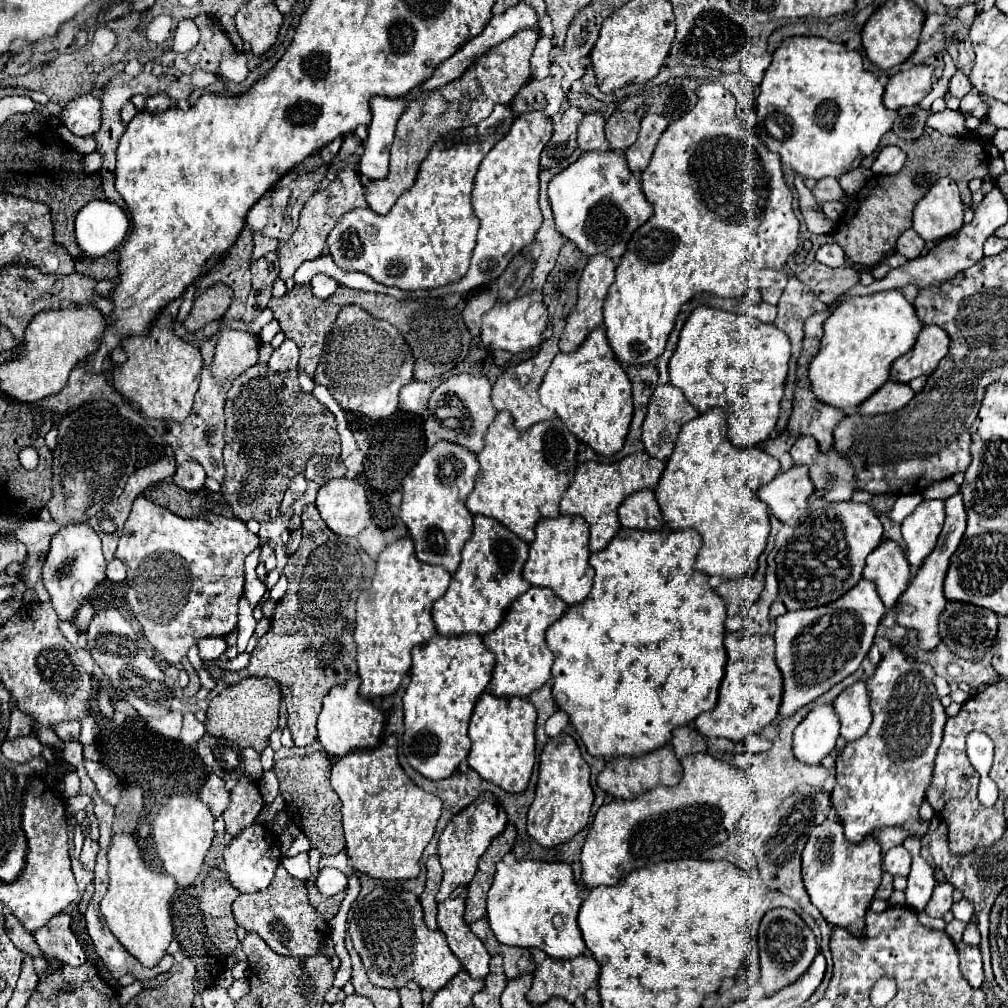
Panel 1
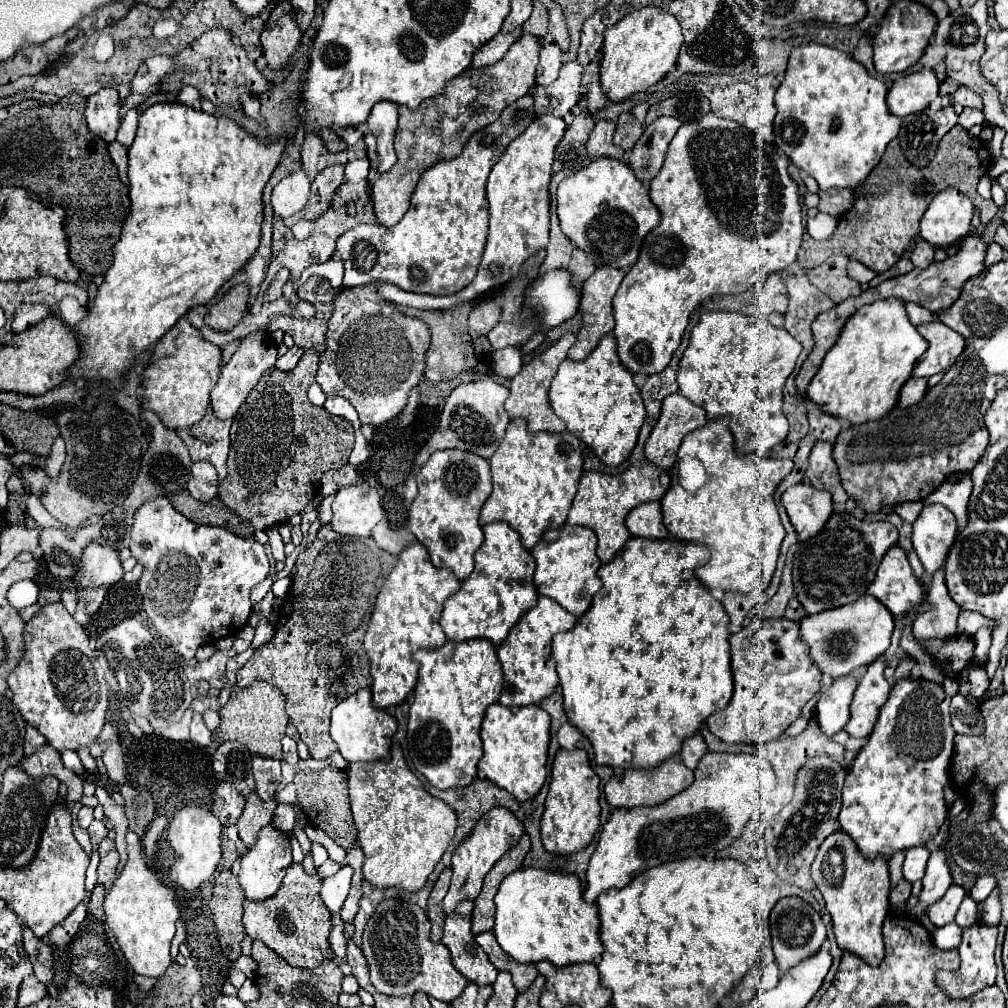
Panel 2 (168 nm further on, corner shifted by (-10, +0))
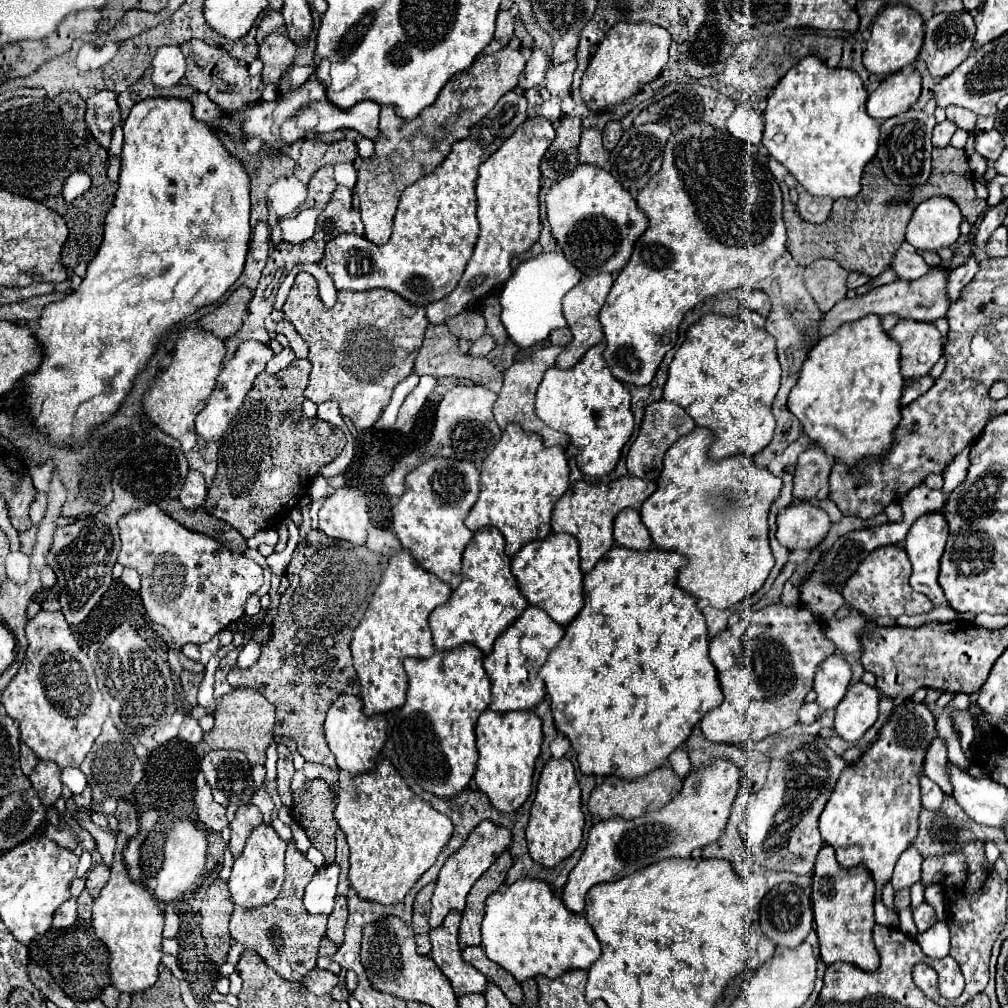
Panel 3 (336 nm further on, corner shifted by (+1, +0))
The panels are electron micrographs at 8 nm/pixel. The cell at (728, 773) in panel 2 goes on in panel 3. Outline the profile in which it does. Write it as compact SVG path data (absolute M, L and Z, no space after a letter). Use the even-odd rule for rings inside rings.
M715 760L711 766L691 772L675 800L657 812L647 812L635 820L601 820L589 832L585 852L571 870L563 888L563 902L573 914L583 914L585 894L591 886L613 882L665 858L689 858L695 848L715 842L725 830L729 808L739 792L741 768L729 760Z

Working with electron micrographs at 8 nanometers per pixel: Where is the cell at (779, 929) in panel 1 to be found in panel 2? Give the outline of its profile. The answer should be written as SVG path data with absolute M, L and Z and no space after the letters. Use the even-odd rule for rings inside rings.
M794 896L782 898L774 906L770 914L770 932L772 932L772 948L780 972L788 972L788 968L794 968L796 964L800 964L800 960L806 960L806 956L816 954L822 942L826 940L826 926L820 914L808 902Z

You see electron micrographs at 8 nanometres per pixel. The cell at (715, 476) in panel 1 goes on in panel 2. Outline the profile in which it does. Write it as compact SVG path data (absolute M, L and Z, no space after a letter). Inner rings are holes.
M728 416L708 420L702 428L696 428L690 432L678 450L678 458L692 456L702 462L706 468L708 480L706 484L696 492L686 492L678 484L678 476L674 468L672 474L672 486L662 498L662 514L664 524L670 530L672 536L678 540L698 542L706 544L710 550L710 560L696 570L700 582L708 588L722 588L722 590L734 590L734 592L762 592L768 588L772 574L776 570L776 560L780 552L780 544L784 540L784 528L778 518L778 510L774 504L774 490L782 482L782 478L792 470L792 460L776 460L776 458L764 458L758 454L736 454L734 450L734 438L728 428Z

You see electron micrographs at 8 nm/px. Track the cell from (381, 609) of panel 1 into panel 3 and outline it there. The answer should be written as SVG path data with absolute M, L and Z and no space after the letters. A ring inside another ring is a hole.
M407 550L397 552L395 556L389 558L389 564L383 572L381 584L377 586L373 600L363 616L363 620L359 622L359 626L353 632L353 640L351 640L351 654L353 654L353 666L357 670L359 676L359 684L361 684L361 700L363 700L363 712L367 716L373 714L381 714L381 712L389 712L393 708L399 708L405 704L405 696L407 696L407 676L403 670L403 660L407 656L411 658L429 658L435 652L435 646L431 642L431 630L429 630L429 614L445 604L451 596L451 588L449 584L441 582L437 576L433 576L431 572L423 570L417 560L413 560L413 556Z

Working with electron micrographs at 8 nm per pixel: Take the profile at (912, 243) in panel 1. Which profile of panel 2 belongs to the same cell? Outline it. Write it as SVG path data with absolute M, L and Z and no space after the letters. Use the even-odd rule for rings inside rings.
M918 238L914 244L914 250L910 254L910 260L916 268L928 268L934 260L934 246L928 244L924 238Z

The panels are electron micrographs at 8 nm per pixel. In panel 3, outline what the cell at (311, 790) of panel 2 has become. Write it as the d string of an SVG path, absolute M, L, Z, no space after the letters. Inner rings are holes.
M309 780L305 782L299 790L295 790L293 794L293 820L305 830L307 838L311 840L311 844L323 852L325 862L333 864L335 862L335 832L337 832L337 822L333 816L335 810L335 794L331 792L329 784L325 780Z

